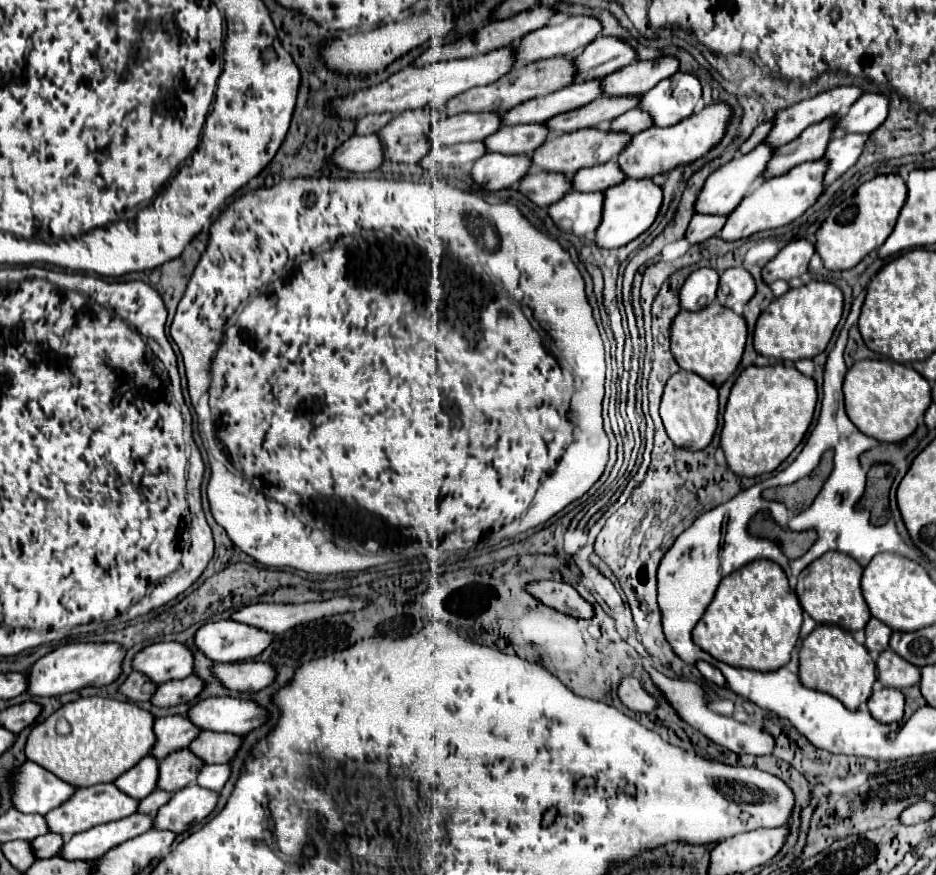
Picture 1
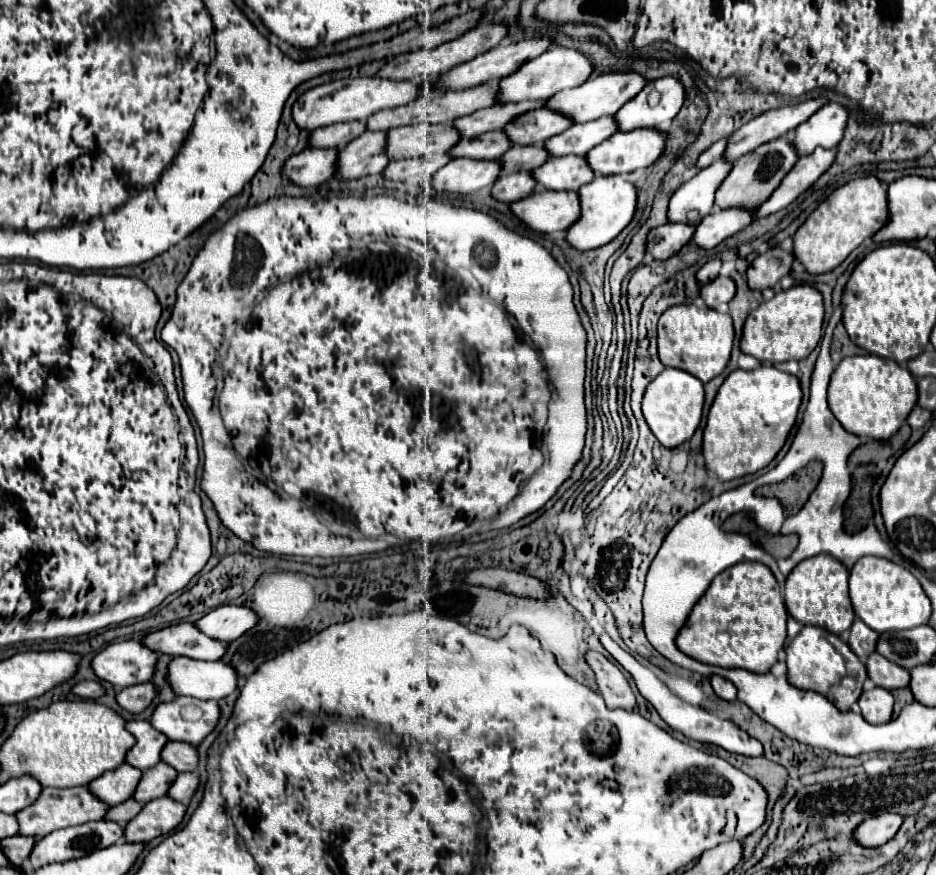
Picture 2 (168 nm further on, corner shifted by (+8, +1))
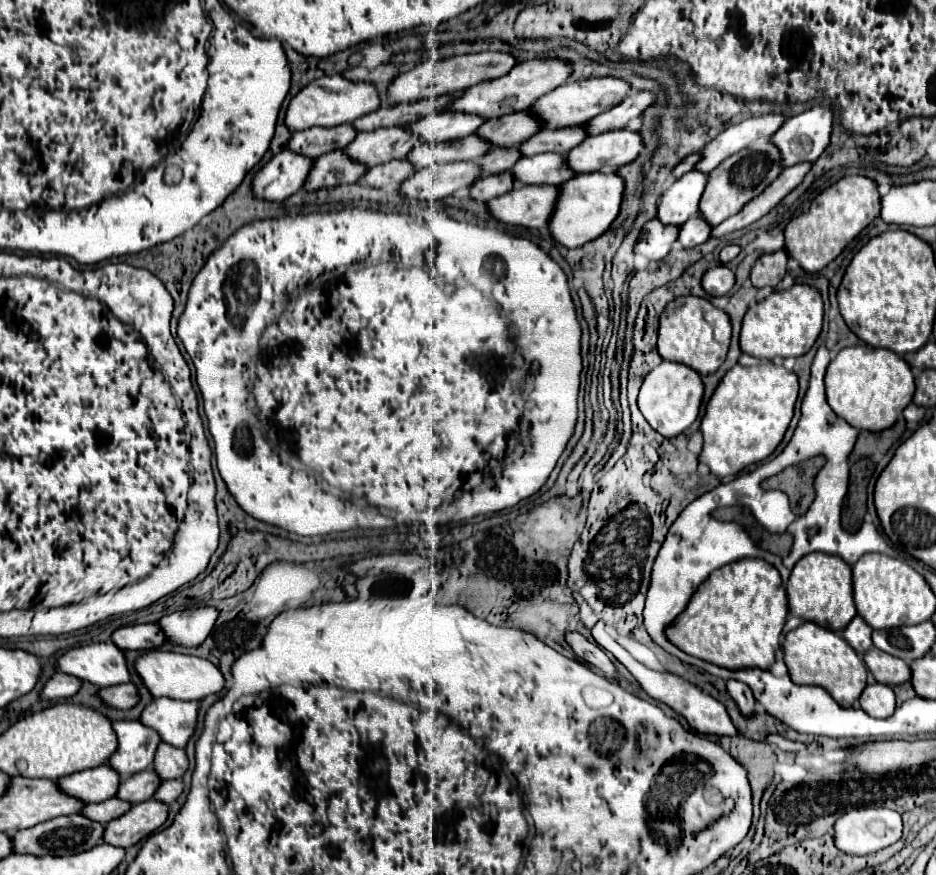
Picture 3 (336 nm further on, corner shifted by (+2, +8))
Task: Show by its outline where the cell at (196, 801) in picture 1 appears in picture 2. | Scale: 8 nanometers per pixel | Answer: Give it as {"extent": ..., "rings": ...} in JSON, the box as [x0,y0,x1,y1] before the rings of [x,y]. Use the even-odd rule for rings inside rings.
{"extent":[126,795,186,841],"rings":[[[164,795],[158,797],[142,807],[142,811],[126,825],[126,841],[152,841],[154,837],[168,835],[174,831],[184,815],[186,815],[186,805]]]}

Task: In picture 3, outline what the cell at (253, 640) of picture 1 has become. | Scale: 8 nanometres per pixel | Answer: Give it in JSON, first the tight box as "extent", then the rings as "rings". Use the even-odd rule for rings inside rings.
{"extent":[112,624,166,650],"rings":[[[138,624],[114,630],[112,642],[122,650],[150,650],[166,644],[166,638],[156,624]]]}

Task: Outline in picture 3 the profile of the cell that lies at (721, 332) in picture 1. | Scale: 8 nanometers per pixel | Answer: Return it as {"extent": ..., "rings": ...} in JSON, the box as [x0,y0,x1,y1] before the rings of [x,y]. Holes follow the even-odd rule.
{"extent":[658,296,730,376],"rings":[[[680,296],[672,300],[660,314],[658,354],[668,362],[680,362],[694,368],[700,376],[712,374],[720,368],[730,346],[730,318],[706,298]]]}

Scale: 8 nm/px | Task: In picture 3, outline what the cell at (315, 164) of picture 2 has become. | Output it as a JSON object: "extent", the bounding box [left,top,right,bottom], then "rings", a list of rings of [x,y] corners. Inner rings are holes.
{"extent":[252,150,312,202],"rings":[[[282,150],[254,174],[252,196],[268,202],[286,200],[304,186],[308,166],[312,166],[312,160],[306,156],[296,156],[294,152]]]}

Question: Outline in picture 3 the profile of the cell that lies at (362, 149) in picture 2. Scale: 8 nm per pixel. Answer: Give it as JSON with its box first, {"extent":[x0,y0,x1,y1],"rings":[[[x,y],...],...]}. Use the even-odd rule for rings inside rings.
{"extent":[304,152,368,192],"rings":[[[328,152],[312,162],[312,168],[304,182],[304,190],[316,192],[320,188],[354,184],[358,182],[358,176],[364,176],[366,170],[368,168],[360,168],[360,164],[352,164],[352,160],[344,160],[340,152]]]}

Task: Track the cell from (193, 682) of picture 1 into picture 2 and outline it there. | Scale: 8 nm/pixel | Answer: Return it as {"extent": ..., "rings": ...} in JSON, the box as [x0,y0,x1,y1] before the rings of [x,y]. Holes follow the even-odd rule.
{"extent":[116,683,158,713],"rings":[[[142,683],[142,685],[132,685],[122,689],[116,695],[116,701],[120,707],[124,707],[130,713],[142,713],[158,695],[158,689],[154,683]]]}

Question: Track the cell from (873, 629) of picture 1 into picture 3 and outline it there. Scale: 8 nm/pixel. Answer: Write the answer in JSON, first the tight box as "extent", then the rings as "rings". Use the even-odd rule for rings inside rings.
{"extent":[844,616,872,656],"rings":[[[856,616],[846,628],[844,628],[844,640],[856,650],[856,654],[858,656],[862,656],[862,654],[866,654],[870,648],[872,648],[872,638],[870,638],[870,634],[872,634],[872,628],[860,618],[860,616]]]}

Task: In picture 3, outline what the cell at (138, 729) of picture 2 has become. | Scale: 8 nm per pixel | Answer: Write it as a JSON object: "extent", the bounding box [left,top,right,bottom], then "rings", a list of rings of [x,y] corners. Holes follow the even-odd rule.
{"extent":[108,720,160,778],"rings":[[[138,720],[112,722],[118,746],[108,758],[108,766],[116,770],[122,778],[136,772],[148,770],[152,766],[152,756],[160,744],[160,736],[150,728],[144,728]]]}

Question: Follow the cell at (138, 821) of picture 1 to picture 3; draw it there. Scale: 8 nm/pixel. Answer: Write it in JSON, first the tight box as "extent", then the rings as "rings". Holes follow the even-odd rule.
{"extent":[12,814,104,856],"rings":[[[70,814],[70,816],[56,816],[52,820],[46,820],[42,824],[36,824],[32,828],[18,830],[12,836],[12,850],[22,852],[22,854],[34,854],[34,856],[70,856],[70,854],[80,854],[86,852],[88,848],[96,846],[104,832],[104,826],[98,822],[92,822],[80,814]]]}

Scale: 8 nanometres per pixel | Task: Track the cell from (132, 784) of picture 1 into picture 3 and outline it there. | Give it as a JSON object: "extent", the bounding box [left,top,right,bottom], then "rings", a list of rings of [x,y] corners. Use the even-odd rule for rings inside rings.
{"extent":[56,764,120,802],"rings":[[[108,764],[80,770],[56,780],[60,792],[82,802],[104,802],[116,794],[118,784],[120,776],[116,776],[116,772],[108,768]]]}

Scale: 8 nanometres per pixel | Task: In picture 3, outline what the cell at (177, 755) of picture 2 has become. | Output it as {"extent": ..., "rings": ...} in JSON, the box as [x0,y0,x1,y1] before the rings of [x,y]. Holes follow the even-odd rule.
{"extent":[154,744,188,780],"rings":[[[160,744],[156,748],[156,756],[154,756],[154,772],[158,774],[158,778],[164,780],[178,780],[182,778],[182,774],[188,768],[188,758],[186,752],[180,748],[172,748],[168,744]]]}

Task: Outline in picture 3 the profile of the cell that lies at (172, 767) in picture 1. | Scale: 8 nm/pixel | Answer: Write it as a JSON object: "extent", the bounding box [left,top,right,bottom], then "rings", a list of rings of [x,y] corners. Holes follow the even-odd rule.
{"extent":[116,770,160,804],"rings":[[[144,770],[140,774],[132,774],[120,780],[116,798],[126,800],[130,804],[138,804],[138,802],[146,802],[148,798],[152,798],[152,792],[156,792],[156,788],[160,786],[160,782],[156,780],[156,776],[152,776],[152,770]]]}

